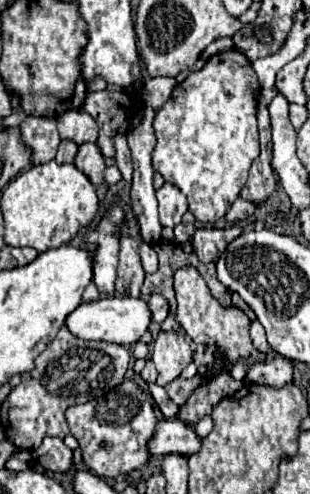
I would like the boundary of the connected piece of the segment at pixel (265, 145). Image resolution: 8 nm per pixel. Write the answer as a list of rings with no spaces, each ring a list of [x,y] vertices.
[[[258,104],[258,130],[260,130],[260,156],[258,160],[252,162],[250,176],[240,192],[242,198],[250,202],[264,202],[276,186],[274,170],[270,166],[270,156],[272,156],[272,140],[270,140],[270,116],[266,104]]]

